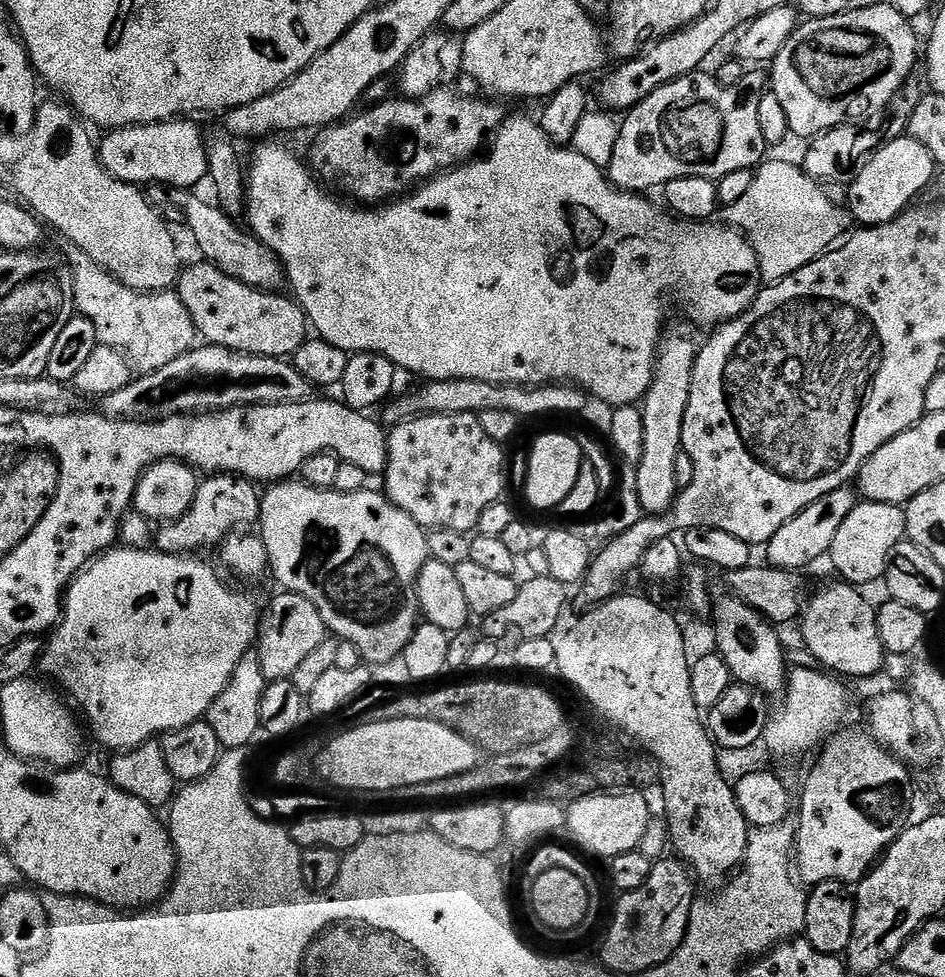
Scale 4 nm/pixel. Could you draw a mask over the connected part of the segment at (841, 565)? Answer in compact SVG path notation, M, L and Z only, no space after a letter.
M860 502L850 514L846 514L846 522L838 526L838 534L834 534L830 561L836 567L841 581L853 586L872 584L883 581L884 571L888 565L894 546L904 539L908 527L904 517L904 508L898 504L873 504Z

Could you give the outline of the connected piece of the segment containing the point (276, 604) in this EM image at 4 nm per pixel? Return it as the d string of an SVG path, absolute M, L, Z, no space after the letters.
M281 591L265 607L260 621L258 639L254 651L260 657L262 674L265 681L291 680L294 670L305 660L317 646L322 646L326 639L326 629L322 622L322 614L314 607L314 602L306 602L293 592Z

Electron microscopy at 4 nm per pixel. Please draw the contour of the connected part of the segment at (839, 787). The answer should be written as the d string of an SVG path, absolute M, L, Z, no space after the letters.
M907 691L904 692L888 692L885 696L878 697L868 716L872 732L845 731L832 736L823 745L824 753L817 758L808 777L803 777L804 793L800 800L798 796L800 816L798 815L796 826L794 868L805 885L815 886L831 880L849 886L859 884L883 857L888 845L907 827L909 817L907 818L906 798L910 794L910 772L896 756L901 756L904 760L911 758L911 748L915 746L916 735L920 732L920 720L916 717L917 701Z

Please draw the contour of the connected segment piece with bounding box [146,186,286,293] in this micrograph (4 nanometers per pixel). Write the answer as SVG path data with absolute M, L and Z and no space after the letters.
M152 186L147 189L146 199L153 206L168 203L170 207L177 208L184 215L192 236L196 239L196 248L201 252L207 263L222 270L230 278L242 282L251 288L261 288L264 292L279 293L285 287L286 277L280 261L276 259L256 238L247 231L239 232L236 229L237 221L227 216L223 208L215 203L207 204L196 197L197 193L183 188L165 188Z

